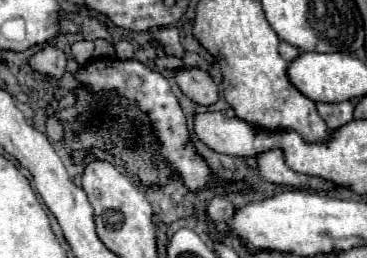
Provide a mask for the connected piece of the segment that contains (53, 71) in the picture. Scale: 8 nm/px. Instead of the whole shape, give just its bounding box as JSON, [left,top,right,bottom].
[29,46,67,80]

